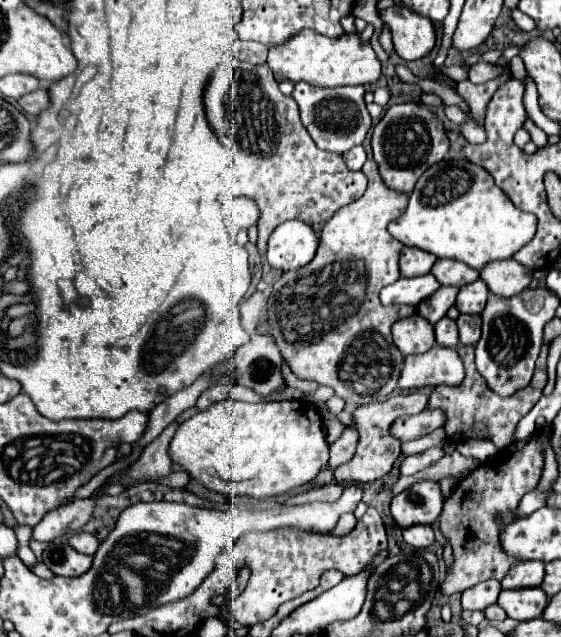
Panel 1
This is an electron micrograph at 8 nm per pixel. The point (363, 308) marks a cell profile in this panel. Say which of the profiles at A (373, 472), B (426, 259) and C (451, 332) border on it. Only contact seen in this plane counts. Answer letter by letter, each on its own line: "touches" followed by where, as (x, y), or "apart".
A: touches (377, 400)
B: touches (399, 260)
C: apart

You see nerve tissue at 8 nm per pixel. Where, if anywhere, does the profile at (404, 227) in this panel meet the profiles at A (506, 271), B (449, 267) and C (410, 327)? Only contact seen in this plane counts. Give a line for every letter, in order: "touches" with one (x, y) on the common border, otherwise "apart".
A: touches (494, 261)
B: touches (460, 261)
C: apart

